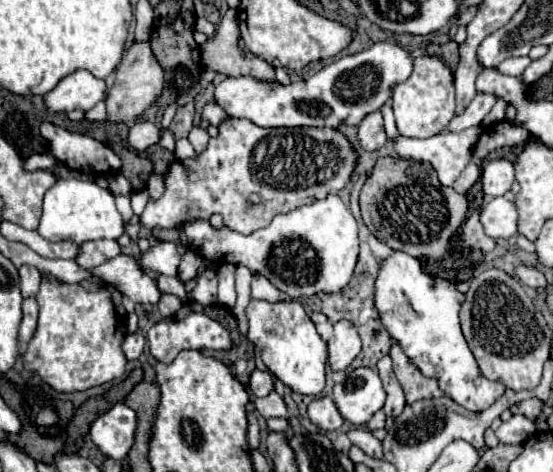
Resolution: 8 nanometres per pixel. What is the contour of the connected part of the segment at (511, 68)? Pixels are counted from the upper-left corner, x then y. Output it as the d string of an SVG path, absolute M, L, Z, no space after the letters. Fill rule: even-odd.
M511 57L511 59L503 61L501 65L497 65L497 71L505 73L505 75L523 75L527 65L531 65L529 57Z

